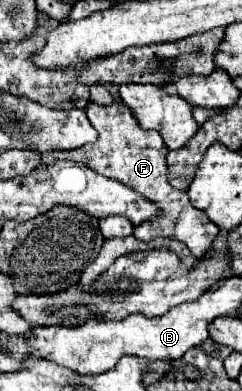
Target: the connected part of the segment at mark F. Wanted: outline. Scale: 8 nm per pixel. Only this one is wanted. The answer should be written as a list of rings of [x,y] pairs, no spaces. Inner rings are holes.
[[[122,101],[112,103],[108,107],[98,105],[98,103],[88,103],[84,109],[86,109],[86,115],[88,115],[92,127],[100,135],[98,141],[92,145],[84,145],[80,149],[72,149],[72,151],[42,153],[42,163],[54,163],[58,159],[70,159],[76,163],[82,161],[92,171],[96,171],[104,177],[116,179],[116,181],[132,187],[134,191],[142,193],[146,199],[154,201],[162,209],[164,215],[150,221],[150,223],[142,223],[140,227],[134,227],[134,237],[140,241],[152,241],[156,237],[170,237],[170,239],[184,243],[196,259],[202,259],[210,251],[212,241],[216,239],[220,229],[200,209],[190,205],[186,191],[174,189],[168,183],[168,179],[166,179],[168,147],[164,147],[160,133],[158,131],[144,131]]]

